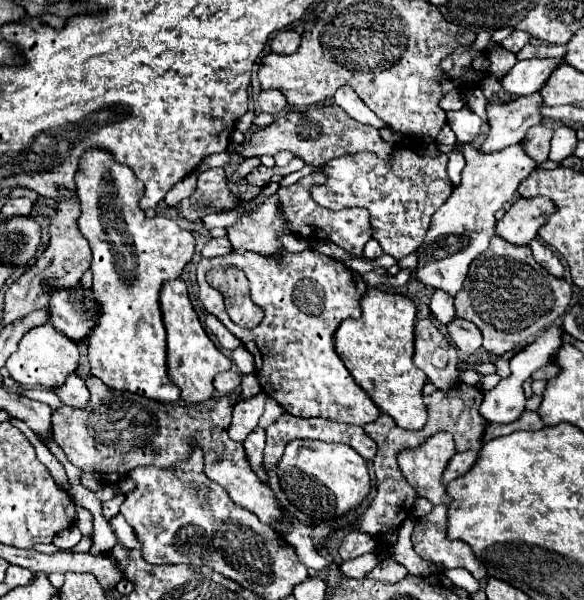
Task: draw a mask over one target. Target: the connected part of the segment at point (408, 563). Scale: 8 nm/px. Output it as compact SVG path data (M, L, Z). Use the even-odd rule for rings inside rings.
M405 520L399 526L399 542L391 548L391 558L397 564L403 564L407 571L413 575L428 576L435 572L435 566L426 563L424 559L418 559L411 542L411 532L413 532L413 520Z

